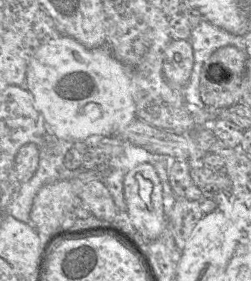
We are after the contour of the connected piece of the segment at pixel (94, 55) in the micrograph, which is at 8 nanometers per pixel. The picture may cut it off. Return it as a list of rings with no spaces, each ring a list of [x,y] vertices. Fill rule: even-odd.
[[[62,35],[56,40],[41,43],[36,53],[28,60],[26,84],[36,108],[42,114],[50,132],[59,139],[59,141],[83,142],[88,137],[94,135],[121,136],[123,130],[137,117],[130,74],[126,67],[113,56],[111,50],[106,45],[96,48],[87,48],[72,37]]]

